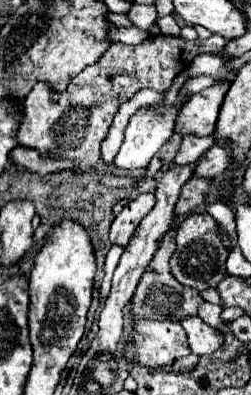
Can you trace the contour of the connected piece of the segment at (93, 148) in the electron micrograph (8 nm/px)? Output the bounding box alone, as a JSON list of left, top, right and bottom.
[17,35,225,169]

